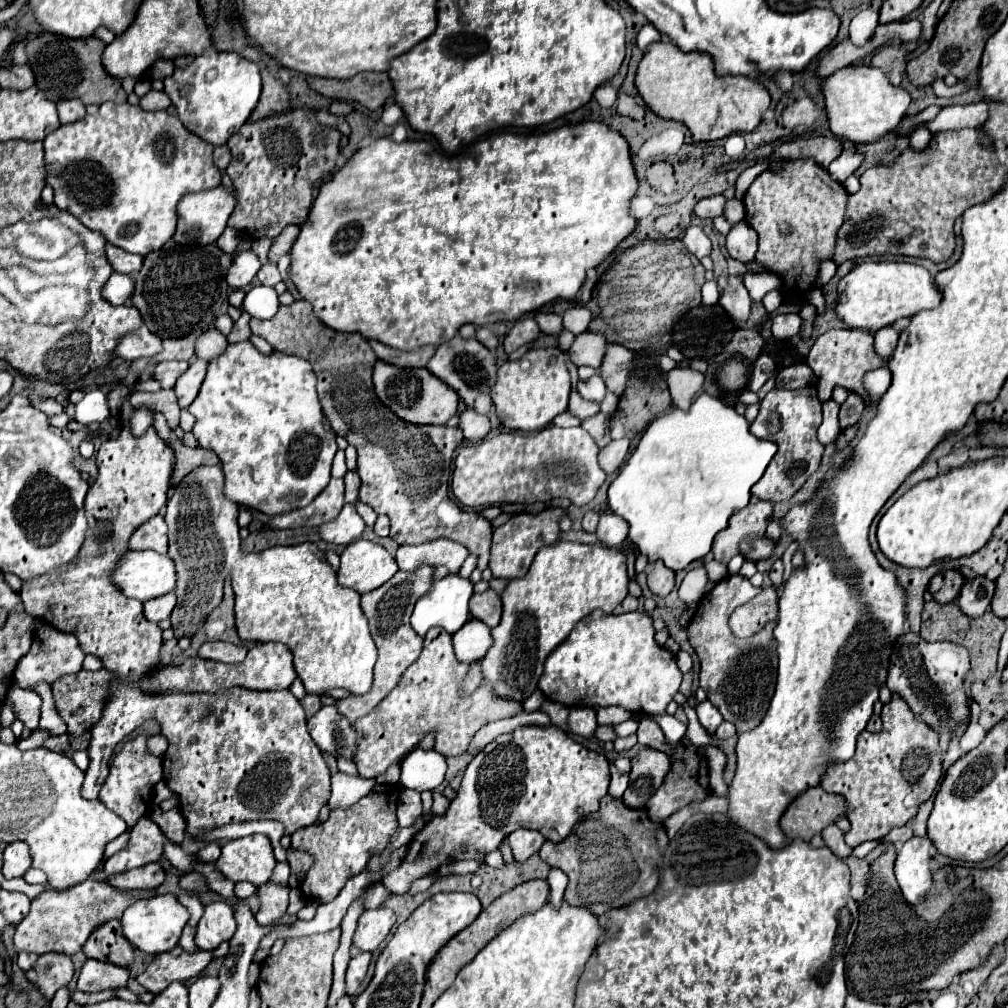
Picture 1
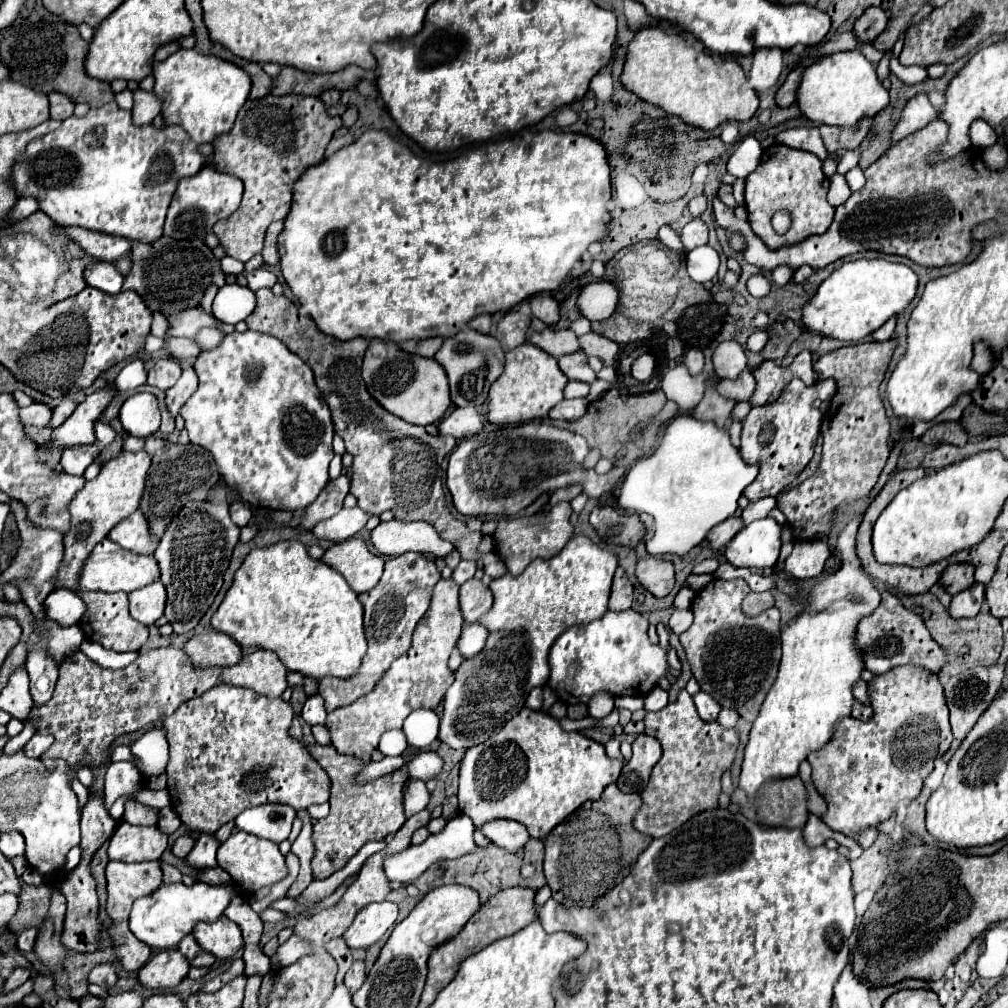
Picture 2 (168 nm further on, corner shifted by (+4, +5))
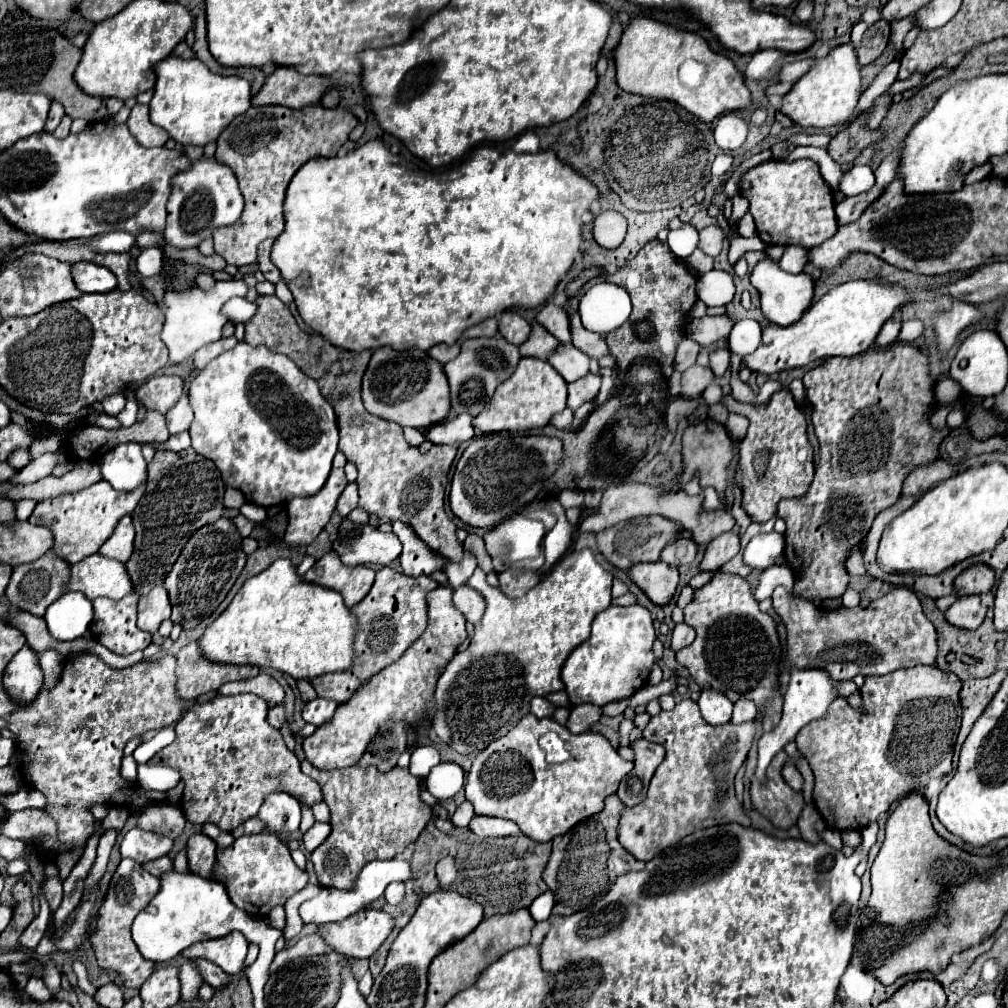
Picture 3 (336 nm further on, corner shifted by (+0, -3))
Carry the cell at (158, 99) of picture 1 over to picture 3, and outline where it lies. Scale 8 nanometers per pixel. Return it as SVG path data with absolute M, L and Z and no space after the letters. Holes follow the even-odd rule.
M136 103L132 113L130 113L130 119L126 121L130 133L140 141L140 145L144 147L160 147L168 141L168 133L156 125L150 123L148 119L148 105L142 105L142 103Z

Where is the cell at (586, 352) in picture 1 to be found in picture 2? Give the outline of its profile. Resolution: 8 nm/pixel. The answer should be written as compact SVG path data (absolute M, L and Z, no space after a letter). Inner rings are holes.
M546 327L540 333L534 333L530 337L530 343L540 347L542 351L546 351L552 357L562 357L562 355L570 355L580 351L578 345L578 337L574 335L572 329L552 329Z

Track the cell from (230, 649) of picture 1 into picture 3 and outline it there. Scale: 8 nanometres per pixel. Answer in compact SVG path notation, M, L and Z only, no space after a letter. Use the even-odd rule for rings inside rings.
M198 641L182 647L178 659L178 695L186 701L218 689L228 681L240 681L254 677L260 669L252 665L222 665L208 661Z

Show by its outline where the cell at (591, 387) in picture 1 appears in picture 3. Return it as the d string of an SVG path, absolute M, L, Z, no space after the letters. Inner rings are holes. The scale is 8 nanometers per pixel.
M564 343L562 347L558 347L548 363L568 381L578 381L580 377L586 377L586 373L590 373L590 357L584 355L580 349L576 349L572 343Z

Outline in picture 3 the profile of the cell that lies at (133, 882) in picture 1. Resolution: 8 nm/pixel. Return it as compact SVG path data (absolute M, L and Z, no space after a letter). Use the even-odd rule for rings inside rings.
M122 859L112 881L110 881L110 889L108 895L98 911L98 919L96 919L96 929L90 935L98 965L106 971L116 971L122 975L124 983L128 987L140 987L146 977L150 977L150 973L154 971L154 961L148 961L140 955L138 947L134 945L132 937L130 937L130 925L134 921L134 917L152 901L152 897L158 893L160 889L160 879L150 875L148 871L142 869L142 865L134 863L132 859Z

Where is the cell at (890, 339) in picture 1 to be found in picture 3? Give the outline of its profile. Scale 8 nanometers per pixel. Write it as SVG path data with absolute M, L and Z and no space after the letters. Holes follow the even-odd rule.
M890 319L890 321L886 321L886 325L882 327L882 331L878 333L878 339L876 339L876 345L878 347L890 347L896 339L898 339L898 333L900 333L900 323L898 321L894 321L894 319Z

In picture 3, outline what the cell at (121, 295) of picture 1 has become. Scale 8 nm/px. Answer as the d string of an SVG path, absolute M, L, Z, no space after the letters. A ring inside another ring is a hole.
M76 263L72 269L76 287L82 293L108 293L118 287L118 281L110 269L94 263Z

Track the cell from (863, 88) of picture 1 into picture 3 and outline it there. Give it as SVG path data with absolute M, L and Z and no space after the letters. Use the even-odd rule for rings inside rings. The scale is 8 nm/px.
M840 45L832 49L832 53L810 67L806 75L802 75L790 93L784 95L784 103L780 107L794 123L800 127L832 127L832 125L848 125L858 115L858 101L862 93L862 65L858 65L858 55L852 45Z

